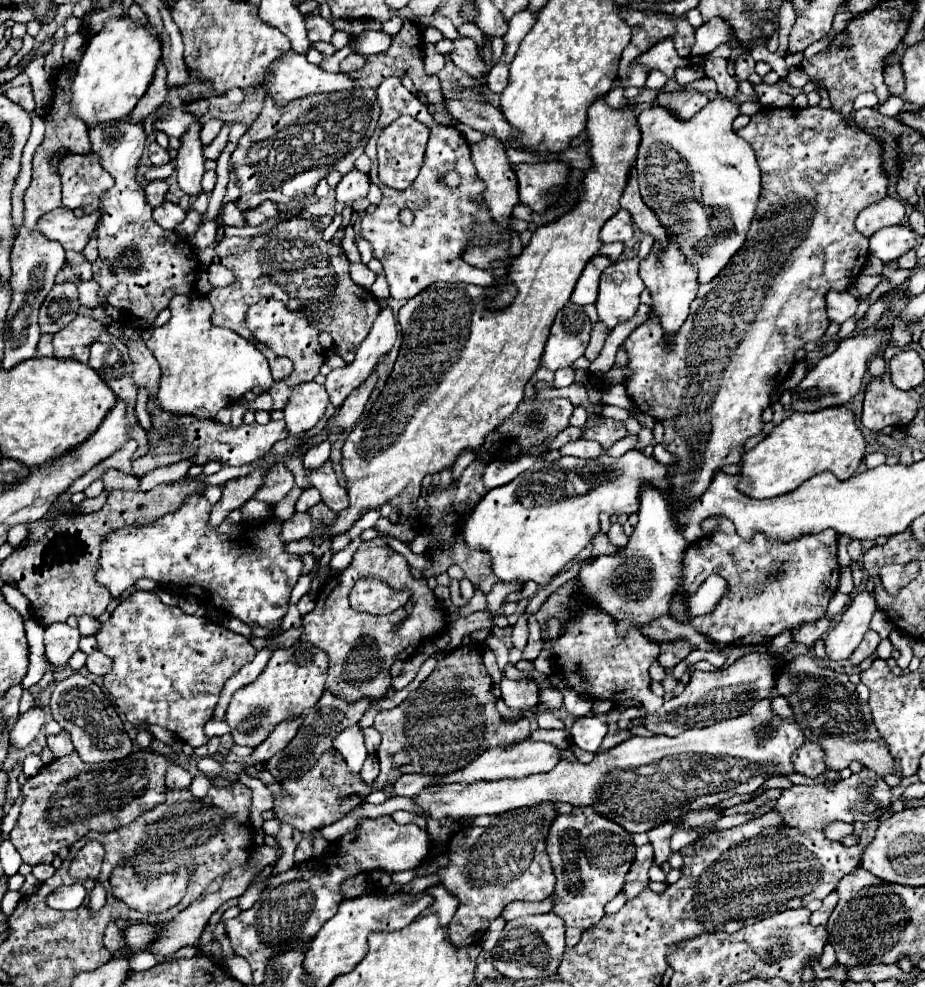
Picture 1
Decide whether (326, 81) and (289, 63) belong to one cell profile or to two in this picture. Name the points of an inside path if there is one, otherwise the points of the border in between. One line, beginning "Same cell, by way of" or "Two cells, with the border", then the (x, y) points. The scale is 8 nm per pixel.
Same cell, by way of (307, 71)

